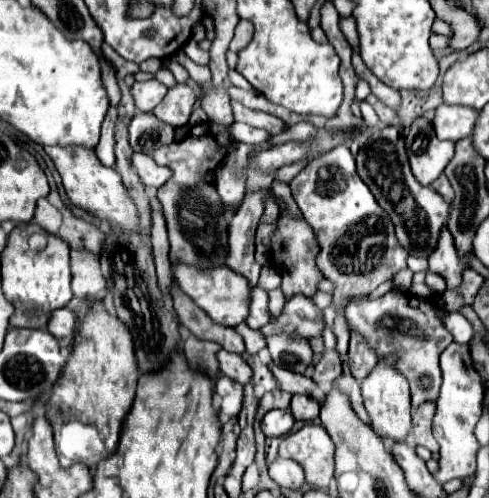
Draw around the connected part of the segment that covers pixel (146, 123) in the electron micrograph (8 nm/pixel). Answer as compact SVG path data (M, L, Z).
M137 113L129 123L129 143L133 151L151 155L157 147L173 143L175 131L167 123L161 123L153 113Z

